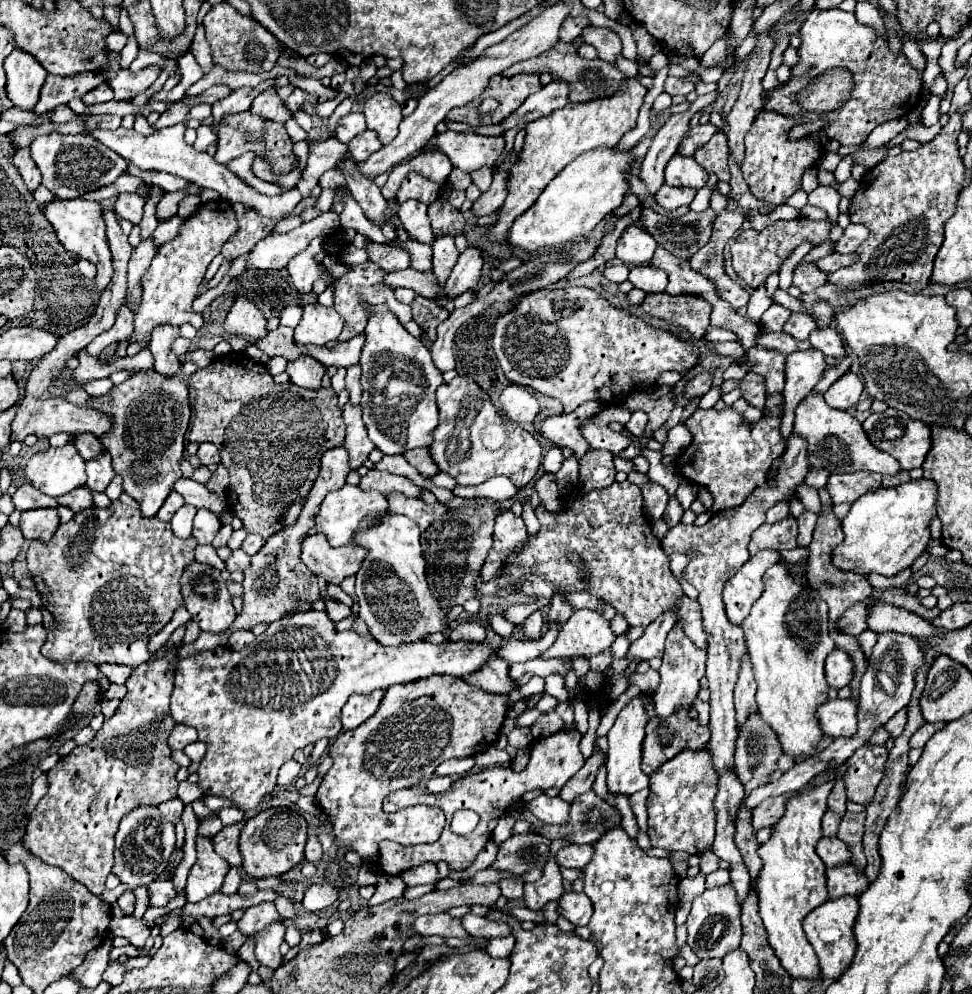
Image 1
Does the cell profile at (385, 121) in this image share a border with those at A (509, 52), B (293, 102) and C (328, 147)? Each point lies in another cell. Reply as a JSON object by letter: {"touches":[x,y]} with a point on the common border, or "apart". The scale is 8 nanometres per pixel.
{"A":{"touches":[396,133]},"B":"apart","C":"apart"}

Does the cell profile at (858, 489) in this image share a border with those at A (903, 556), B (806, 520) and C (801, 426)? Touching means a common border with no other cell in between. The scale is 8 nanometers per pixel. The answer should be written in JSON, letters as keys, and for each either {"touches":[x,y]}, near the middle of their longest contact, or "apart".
{"A":{"touches":[866,493]},"B":"apart","C":{"touches":[858,470]}}

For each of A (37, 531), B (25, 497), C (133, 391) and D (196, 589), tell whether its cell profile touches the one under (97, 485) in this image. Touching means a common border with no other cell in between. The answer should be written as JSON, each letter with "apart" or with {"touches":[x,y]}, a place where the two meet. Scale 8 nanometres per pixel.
{"A":"apart","B":"apart","C":{"touches":[111,461]},"D":"apart"}

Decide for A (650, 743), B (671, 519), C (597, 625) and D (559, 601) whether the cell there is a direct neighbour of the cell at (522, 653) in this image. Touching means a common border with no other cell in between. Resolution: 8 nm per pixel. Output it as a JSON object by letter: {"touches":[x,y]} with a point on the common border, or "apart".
{"A":"apart","B":"apart","C":{"touches":[552,643]},"D":{"touches":[555,621]}}

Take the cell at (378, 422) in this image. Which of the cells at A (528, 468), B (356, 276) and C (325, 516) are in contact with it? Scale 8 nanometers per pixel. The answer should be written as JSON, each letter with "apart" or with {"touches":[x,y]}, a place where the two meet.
{"A":{"touches":[438,414]},"B":{"touches":[388,310]},"C":"apart"}

